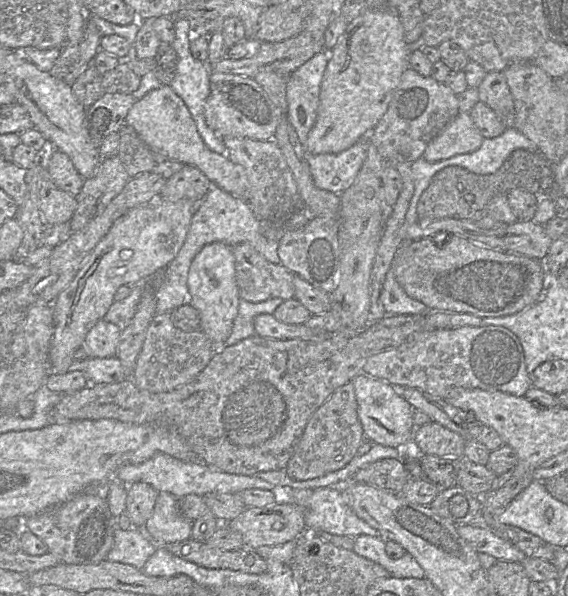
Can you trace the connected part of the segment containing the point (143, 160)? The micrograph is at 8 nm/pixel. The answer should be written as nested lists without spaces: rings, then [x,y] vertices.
[[[126,123],[118,134],[117,156],[130,178],[143,173],[156,173],[168,179],[185,165],[153,151],[140,139],[135,129]]]

